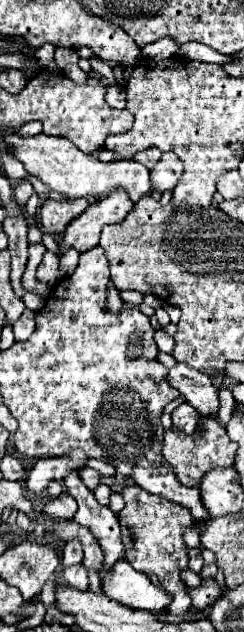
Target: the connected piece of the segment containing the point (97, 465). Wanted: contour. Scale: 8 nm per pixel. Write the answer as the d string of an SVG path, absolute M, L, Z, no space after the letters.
M93 458L88 459L85 467L93 468L104 476L114 476L116 474L116 470L111 464Z

